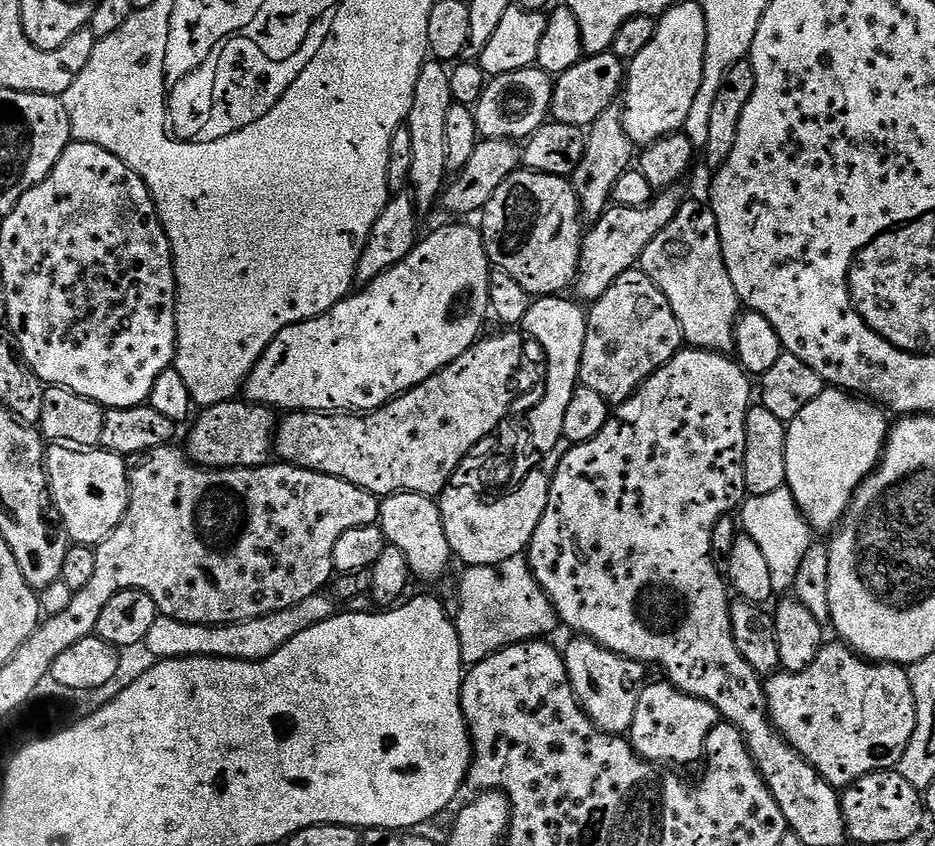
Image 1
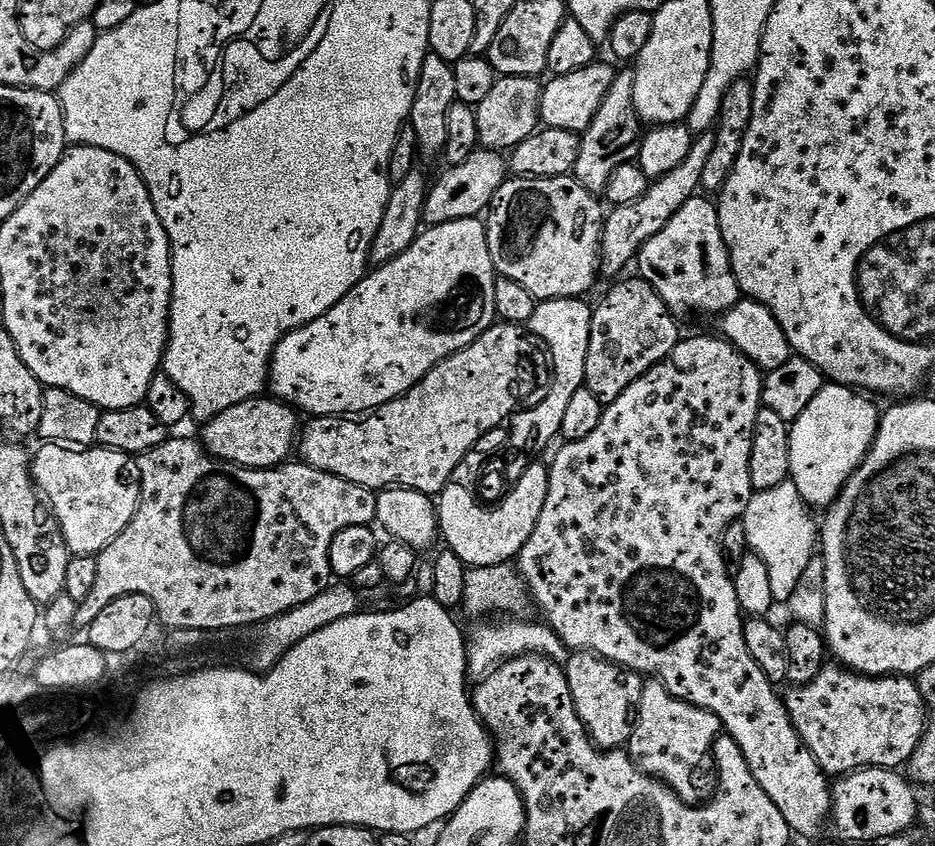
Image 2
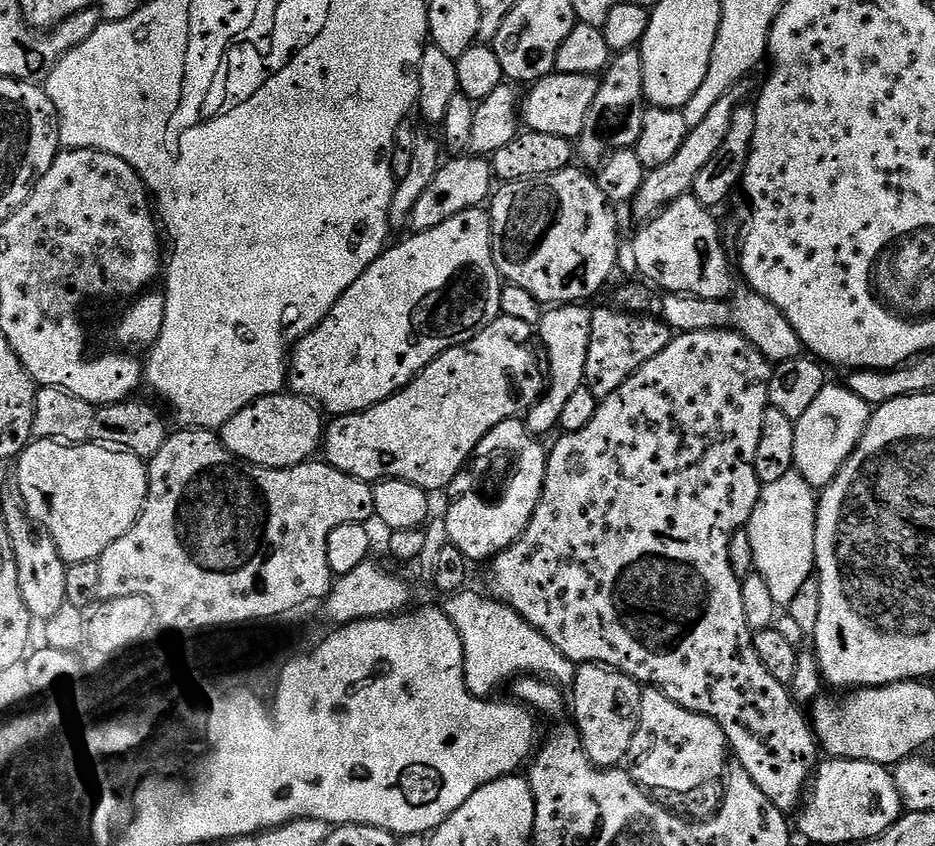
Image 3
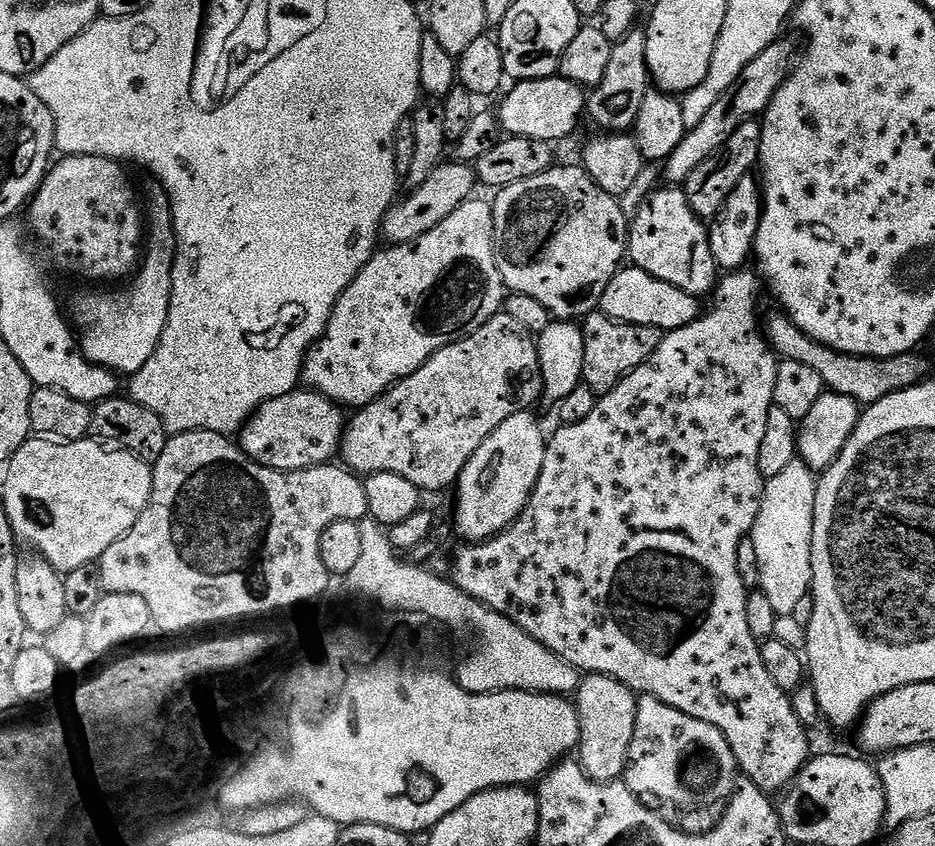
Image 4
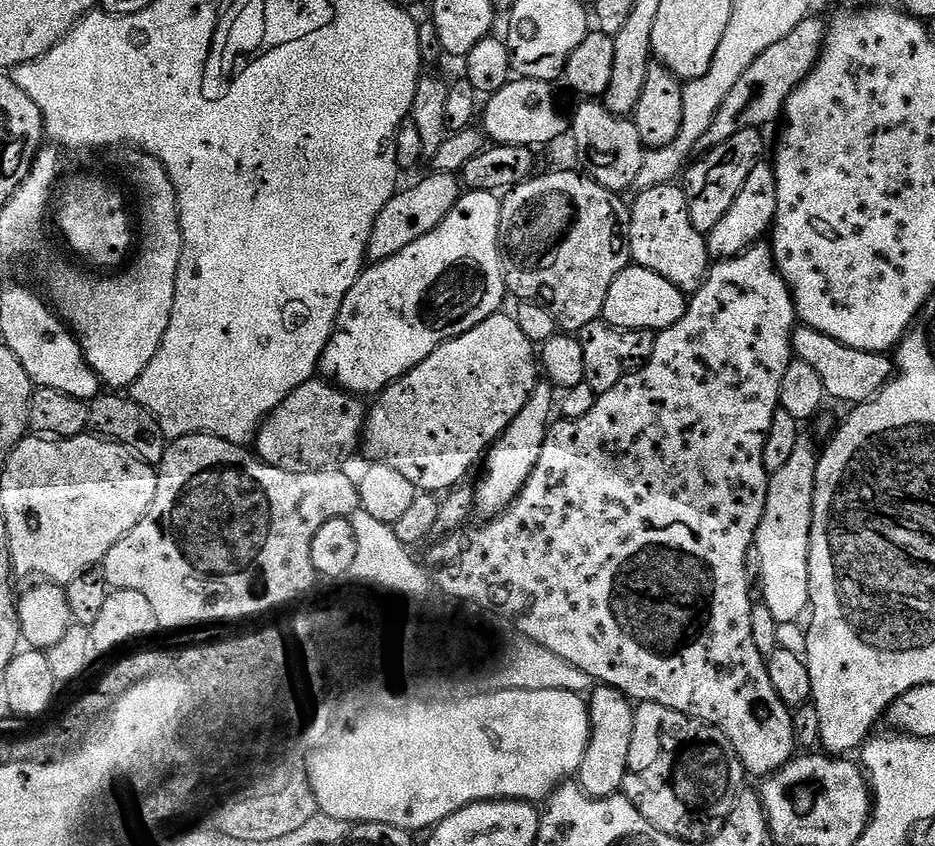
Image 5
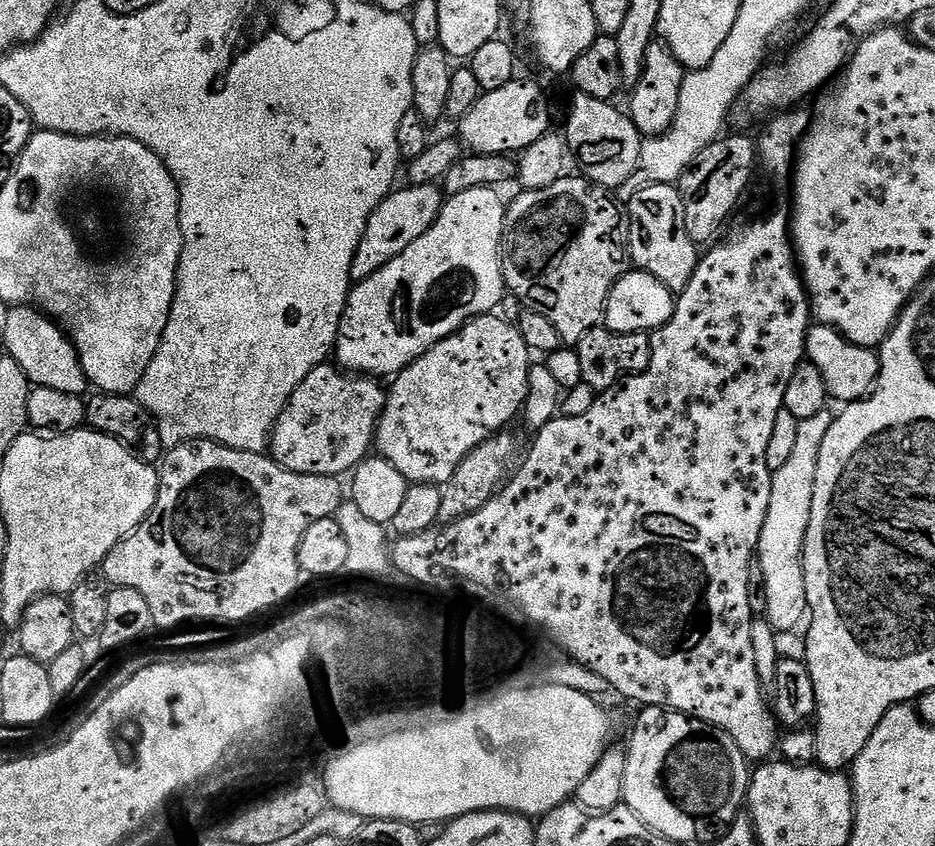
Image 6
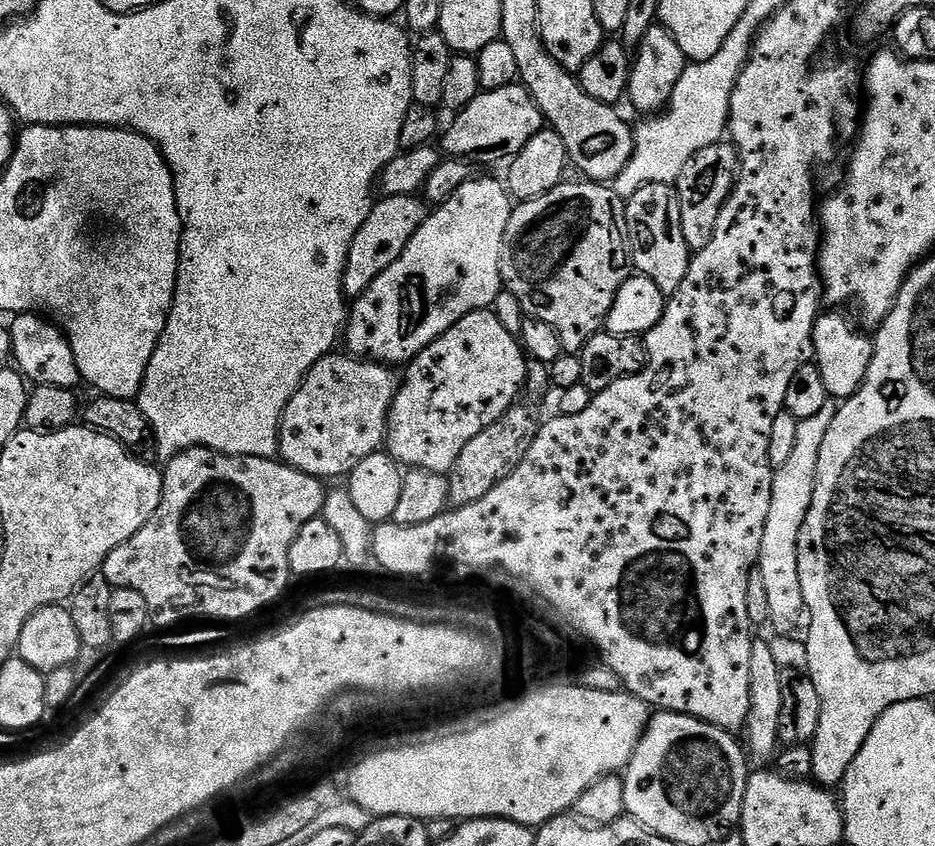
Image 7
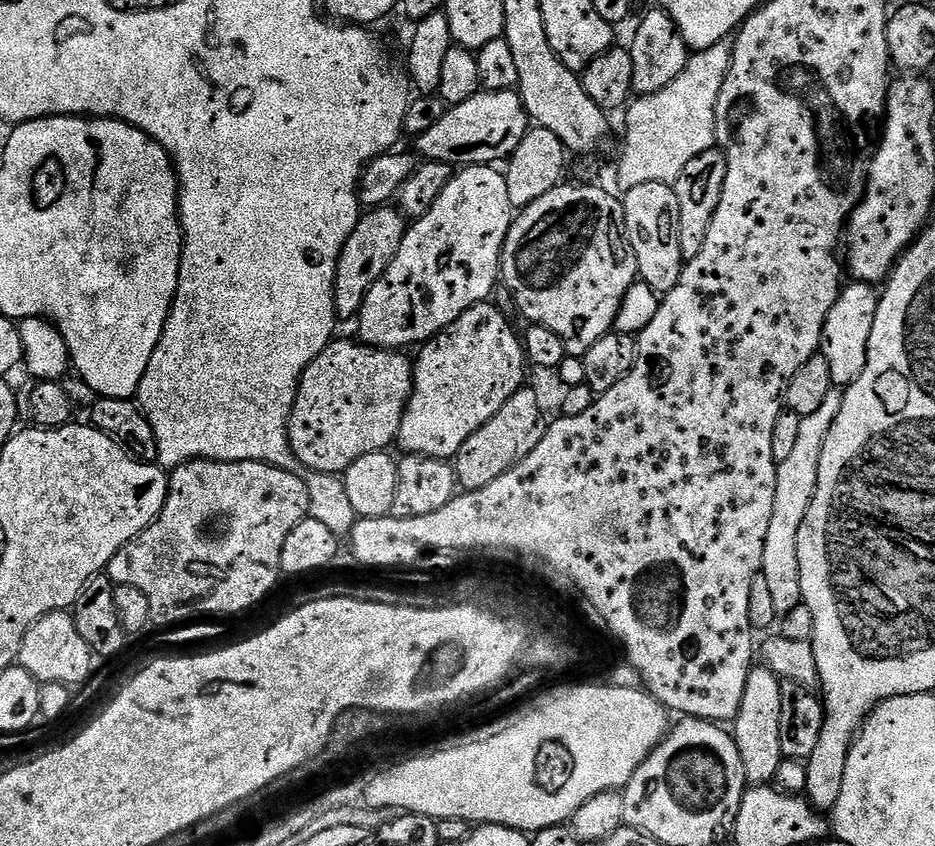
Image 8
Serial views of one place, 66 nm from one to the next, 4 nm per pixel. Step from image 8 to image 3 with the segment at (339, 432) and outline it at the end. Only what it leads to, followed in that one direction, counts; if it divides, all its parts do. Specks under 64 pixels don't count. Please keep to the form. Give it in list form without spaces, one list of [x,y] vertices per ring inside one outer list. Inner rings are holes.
[[[275,392],[272,396],[263,396],[254,401],[250,406],[238,410],[230,422],[226,422],[223,428],[219,429],[220,441],[239,460],[248,464],[257,464],[260,468],[293,468],[299,464],[307,464],[313,459],[312,456],[321,451],[326,420],[321,409],[304,396],[294,396],[291,392]]]

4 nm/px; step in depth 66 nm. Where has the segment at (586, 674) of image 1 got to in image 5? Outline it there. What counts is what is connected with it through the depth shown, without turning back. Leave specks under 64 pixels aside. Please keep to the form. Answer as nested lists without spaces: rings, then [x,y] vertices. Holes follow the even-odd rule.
[[[607,686],[593,687],[587,705],[592,732],[588,736],[586,754],[578,773],[578,783],[587,796],[597,796],[601,800],[617,795],[624,787],[630,762],[630,742],[634,742],[636,709],[633,701],[623,696],[617,688]]]

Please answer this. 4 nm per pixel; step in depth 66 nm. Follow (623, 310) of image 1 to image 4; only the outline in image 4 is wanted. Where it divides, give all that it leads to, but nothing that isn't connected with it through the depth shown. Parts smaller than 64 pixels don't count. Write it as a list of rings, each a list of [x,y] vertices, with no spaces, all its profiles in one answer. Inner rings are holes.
[[[597,310],[583,317],[582,329],[585,340],[585,368],[583,383],[594,390],[597,397],[604,396],[614,386],[621,384],[638,366],[642,366],[655,354],[662,339],[659,328],[634,326],[612,320]]]

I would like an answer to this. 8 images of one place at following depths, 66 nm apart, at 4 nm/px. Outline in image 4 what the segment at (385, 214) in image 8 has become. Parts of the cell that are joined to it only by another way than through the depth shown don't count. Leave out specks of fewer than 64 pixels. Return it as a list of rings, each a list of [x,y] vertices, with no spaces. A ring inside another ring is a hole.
[[[445,162],[441,164],[426,182],[422,182],[417,188],[411,189],[404,201],[393,203],[388,210],[388,216],[382,225],[382,236],[389,245],[405,244],[414,242],[426,234],[426,230],[434,230],[442,218],[450,218],[458,206],[462,206],[465,200],[473,195],[472,192],[478,188],[476,173],[467,163],[464,162]]]

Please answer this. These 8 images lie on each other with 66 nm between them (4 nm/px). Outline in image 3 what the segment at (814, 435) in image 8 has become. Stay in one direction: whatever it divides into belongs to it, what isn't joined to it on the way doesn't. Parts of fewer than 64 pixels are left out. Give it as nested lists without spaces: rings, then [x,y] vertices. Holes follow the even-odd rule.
[[[795,470],[786,473],[778,482],[770,482],[760,489],[760,497],[754,506],[754,514],[750,514],[746,529],[753,551],[755,575],[766,581],[770,595],[778,606],[792,604],[800,596],[800,591],[813,579],[816,570],[816,551],[814,550],[814,534],[816,533],[816,506],[818,503],[817,489],[812,488],[802,474]]]

